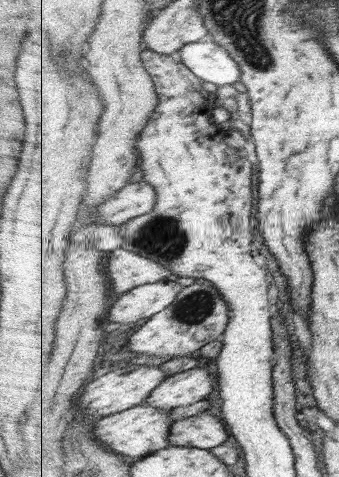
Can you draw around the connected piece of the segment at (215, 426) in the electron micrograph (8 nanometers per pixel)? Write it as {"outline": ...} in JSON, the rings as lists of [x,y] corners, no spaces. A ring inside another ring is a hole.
{"outline":[[[201,413],[173,423],[170,429],[170,443],[209,450],[227,443],[229,434],[223,419]]]}

